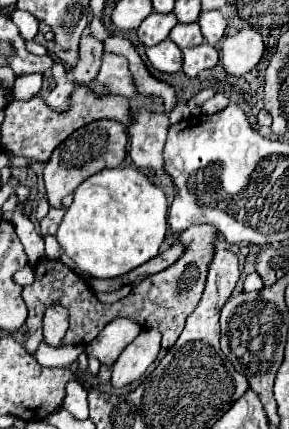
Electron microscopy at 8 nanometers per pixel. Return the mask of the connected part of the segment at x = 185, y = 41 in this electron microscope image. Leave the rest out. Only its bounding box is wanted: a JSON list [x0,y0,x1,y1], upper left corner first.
[171,23,205,49]

